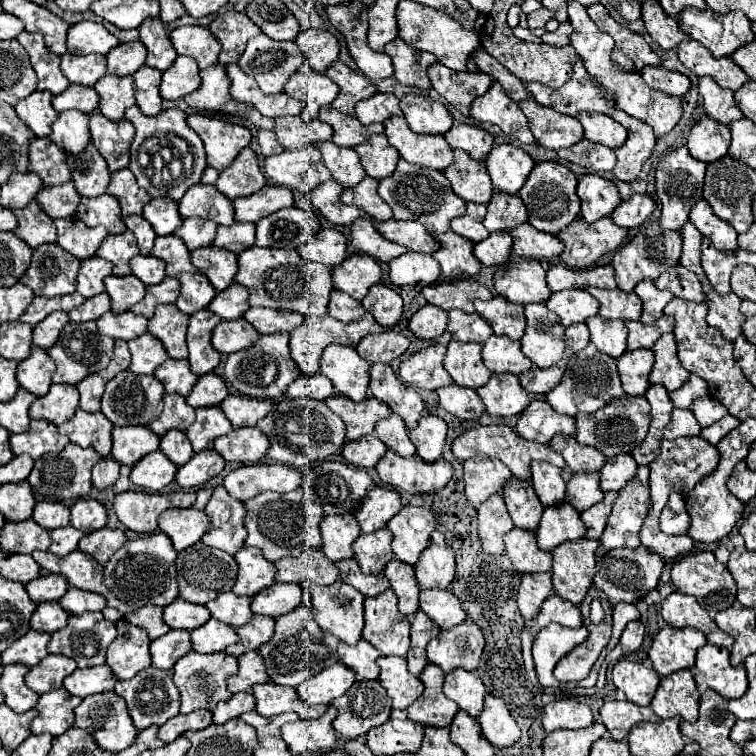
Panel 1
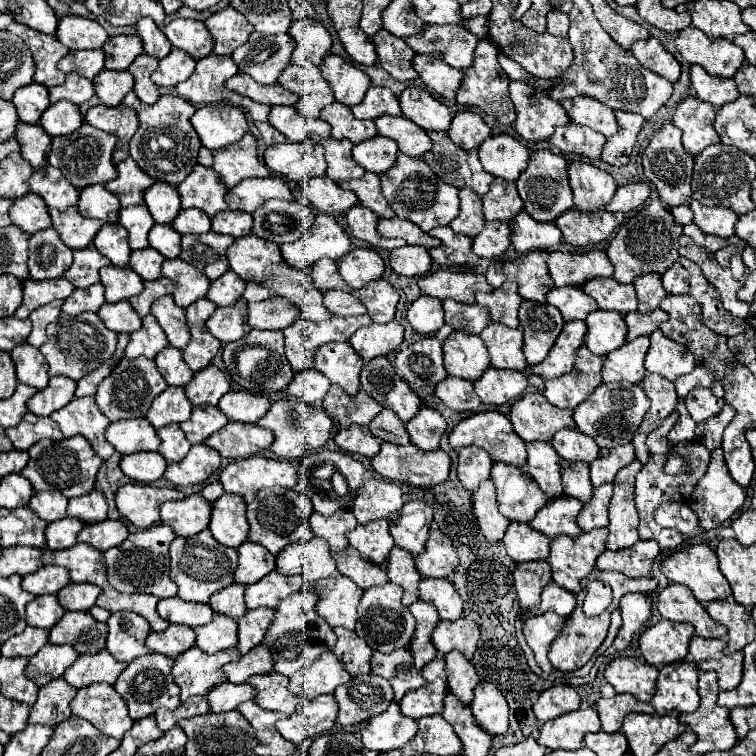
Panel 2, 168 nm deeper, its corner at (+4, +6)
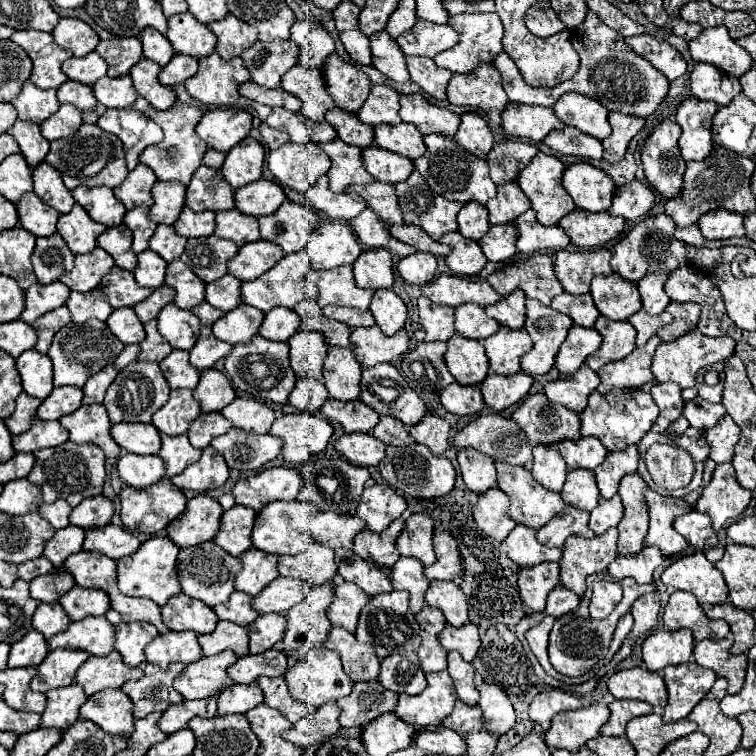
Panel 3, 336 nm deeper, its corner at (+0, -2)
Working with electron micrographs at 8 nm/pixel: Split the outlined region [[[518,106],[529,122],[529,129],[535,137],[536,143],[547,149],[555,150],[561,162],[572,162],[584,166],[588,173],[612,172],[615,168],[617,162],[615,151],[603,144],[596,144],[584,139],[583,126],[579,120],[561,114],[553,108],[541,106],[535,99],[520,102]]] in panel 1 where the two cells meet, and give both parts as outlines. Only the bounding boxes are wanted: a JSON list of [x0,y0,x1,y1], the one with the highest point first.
[[518,99,584,151],[556,139,617,173]]

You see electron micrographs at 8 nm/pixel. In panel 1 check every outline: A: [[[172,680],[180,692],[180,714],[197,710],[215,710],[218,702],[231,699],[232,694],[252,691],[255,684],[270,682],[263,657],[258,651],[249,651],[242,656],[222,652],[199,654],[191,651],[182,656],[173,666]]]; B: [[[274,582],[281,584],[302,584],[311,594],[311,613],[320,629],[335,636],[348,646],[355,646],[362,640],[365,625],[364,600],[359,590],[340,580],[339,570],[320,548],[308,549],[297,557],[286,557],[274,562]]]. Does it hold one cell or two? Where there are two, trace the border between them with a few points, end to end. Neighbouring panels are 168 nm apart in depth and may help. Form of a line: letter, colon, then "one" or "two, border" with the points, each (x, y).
A: two, border (237, 657), (237, 670), (226, 681), (226, 687), (231, 694)
B: two, border (339, 579), (337, 578), (329, 584), (301, 583)

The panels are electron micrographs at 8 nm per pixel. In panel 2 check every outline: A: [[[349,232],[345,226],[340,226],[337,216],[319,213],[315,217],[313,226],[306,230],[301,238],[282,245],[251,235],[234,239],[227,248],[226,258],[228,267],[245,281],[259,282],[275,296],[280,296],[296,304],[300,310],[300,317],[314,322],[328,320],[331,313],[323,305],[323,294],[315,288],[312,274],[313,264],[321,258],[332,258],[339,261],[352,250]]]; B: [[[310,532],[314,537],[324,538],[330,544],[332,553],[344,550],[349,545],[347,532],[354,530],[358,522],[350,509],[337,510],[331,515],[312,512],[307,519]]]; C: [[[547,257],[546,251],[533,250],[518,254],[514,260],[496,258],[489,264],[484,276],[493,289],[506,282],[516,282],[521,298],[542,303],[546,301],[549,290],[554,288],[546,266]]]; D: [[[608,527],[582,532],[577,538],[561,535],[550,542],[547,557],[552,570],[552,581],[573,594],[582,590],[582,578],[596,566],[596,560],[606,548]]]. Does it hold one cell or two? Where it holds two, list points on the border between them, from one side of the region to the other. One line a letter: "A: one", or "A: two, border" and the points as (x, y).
A: two, border (280, 245), (280, 256), (289, 265), (309, 272)
B: one
C: one
D: one

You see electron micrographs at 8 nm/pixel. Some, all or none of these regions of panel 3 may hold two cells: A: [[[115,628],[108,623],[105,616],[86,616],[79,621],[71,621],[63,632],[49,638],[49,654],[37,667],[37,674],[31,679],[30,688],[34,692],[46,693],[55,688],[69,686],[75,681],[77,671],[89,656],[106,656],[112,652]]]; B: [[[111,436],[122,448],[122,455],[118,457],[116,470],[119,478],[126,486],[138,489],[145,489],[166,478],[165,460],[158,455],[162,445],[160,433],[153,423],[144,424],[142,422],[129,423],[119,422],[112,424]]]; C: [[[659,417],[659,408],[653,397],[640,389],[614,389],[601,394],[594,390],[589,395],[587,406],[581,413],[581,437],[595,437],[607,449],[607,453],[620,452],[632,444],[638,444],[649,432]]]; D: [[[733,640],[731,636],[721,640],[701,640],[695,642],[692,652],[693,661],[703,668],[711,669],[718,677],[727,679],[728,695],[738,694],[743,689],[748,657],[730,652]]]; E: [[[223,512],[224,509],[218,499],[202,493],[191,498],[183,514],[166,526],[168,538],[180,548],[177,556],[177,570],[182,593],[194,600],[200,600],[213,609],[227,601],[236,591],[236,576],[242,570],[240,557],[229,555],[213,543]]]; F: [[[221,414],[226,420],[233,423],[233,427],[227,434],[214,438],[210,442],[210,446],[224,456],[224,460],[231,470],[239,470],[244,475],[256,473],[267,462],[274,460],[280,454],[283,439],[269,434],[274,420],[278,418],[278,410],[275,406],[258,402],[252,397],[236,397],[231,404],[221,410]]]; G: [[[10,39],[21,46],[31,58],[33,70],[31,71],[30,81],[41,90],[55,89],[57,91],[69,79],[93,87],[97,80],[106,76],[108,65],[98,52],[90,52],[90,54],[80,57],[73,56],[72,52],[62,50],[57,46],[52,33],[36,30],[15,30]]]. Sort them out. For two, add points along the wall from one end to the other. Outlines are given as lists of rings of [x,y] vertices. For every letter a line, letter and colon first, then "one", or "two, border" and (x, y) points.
A: two, border (50, 650), (65, 648), (82, 650), (90, 654)
B: two, border (123, 452), (140, 454), (157, 455)
C: one
D: one
E: two, border (212, 541), (203, 541), (197, 545), (189, 545), (180, 549)
F: two, border (233, 427), (236, 426), (255, 433), (268, 433)
G: two, border (73, 56), (69, 57), (60, 66), (60, 69), (70, 78)

